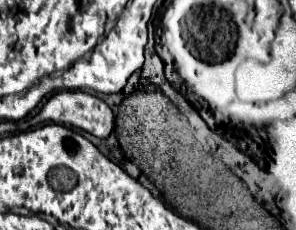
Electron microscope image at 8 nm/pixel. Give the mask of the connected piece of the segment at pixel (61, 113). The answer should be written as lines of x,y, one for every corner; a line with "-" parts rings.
60,91
52,95
38,115
28,119
28,125
34,127
46,121
78,127
100,139
108,137
114,129
112,109
102,99
84,91

